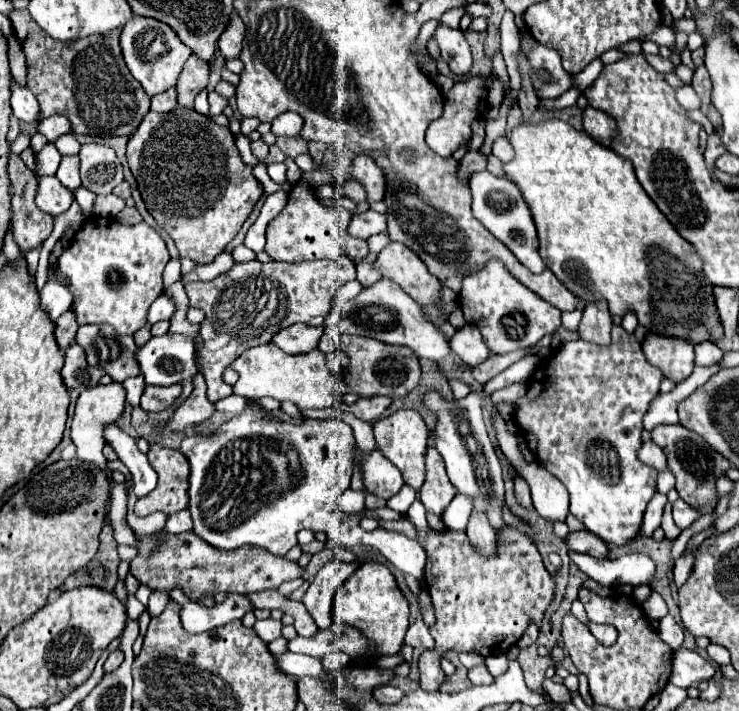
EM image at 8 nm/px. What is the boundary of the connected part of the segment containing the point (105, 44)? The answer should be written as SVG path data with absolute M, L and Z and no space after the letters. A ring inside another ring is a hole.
M14 8L8 18L26 56L26 86L40 104L40 118L62 114L70 120L74 134L90 136L130 136L138 128L150 110L150 98L124 64L120 50L122 30L112 30L104 36L94 34L76 42L56 42L44 34L28 10Z

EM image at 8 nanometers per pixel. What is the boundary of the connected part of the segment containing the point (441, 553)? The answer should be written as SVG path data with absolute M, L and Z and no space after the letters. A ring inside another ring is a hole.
M502 526L496 534L496 558L480 558L476 554L476 548L468 542L466 532L436 532L428 528L426 540L418 542L424 546L428 562L424 568L424 580L432 598L434 614L436 614L436 624L430 628L430 634L434 638L434 648L426 650L420 656L420 688L424 690L438 690L442 682L442 670L440 670L440 658L448 650L456 652L476 652L482 656L498 656L506 654L508 648L512 648L520 636L526 632L530 624L536 624L538 628L542 626L542 618L550 602L554 600L554 590L556 582L550 576L550 572L542 564L542 556L536 548L536 544L516 532L510 526Z

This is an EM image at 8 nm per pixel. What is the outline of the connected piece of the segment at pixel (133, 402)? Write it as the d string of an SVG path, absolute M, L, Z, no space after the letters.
M134 376L134 378L130 378L130 380L124 380L122 382L124 384L124 388L126 388L126 402L130 404L130 406L138 406L140 404L140 396L142 396L142 392L144 392L144 378L142 376Z

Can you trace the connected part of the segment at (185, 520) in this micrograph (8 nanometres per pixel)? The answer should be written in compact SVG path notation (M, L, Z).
M188 510L172 514L166 522L166 532L168 534L180 534L180 532L190 532L190 530L192 530L192 518L190 518Z

